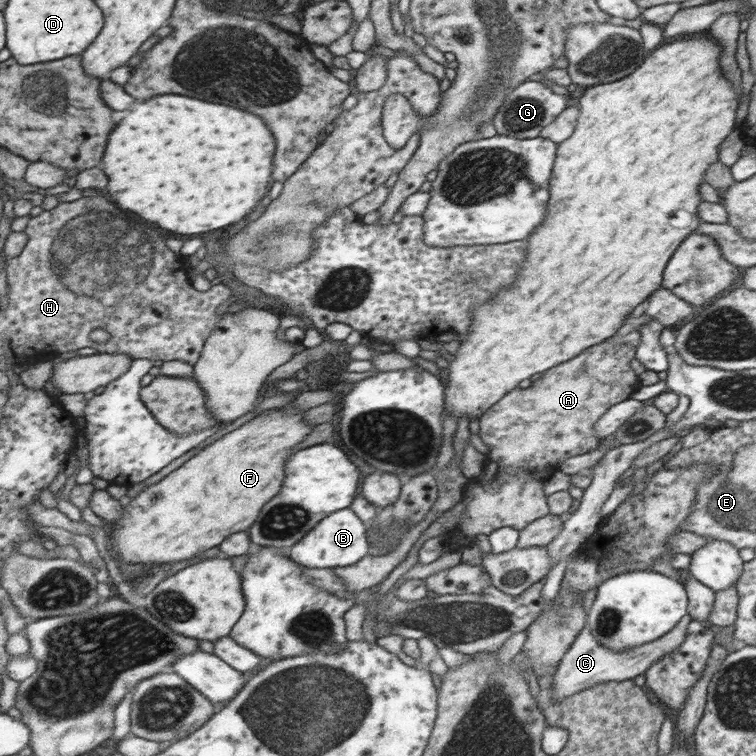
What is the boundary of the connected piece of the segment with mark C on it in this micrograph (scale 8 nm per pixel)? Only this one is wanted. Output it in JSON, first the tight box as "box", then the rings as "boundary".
{"box":[551,613,691,701],"boundary":[[[686,613],[686,615],[683,616],[669,632],[663,634],[662,637],[636,646],[635,648],[629,648],[623,652],[615,652],[610,648],[605,648],[605,646],[598,644],[595,638],[592,637],[587,625],[585,625],[577,633],[571,646],[569,646],[559,661],[559,664],[556,666],[553,674],[553,694],[551,694],[553,701],[559,701],[566,696],[572,696],[592,684],[607,681],[619,682],[622,680],[632,680],[636,675],[639,676],[639,674],[643,674],[656,660],[673,652],[683,642],[683,639],[687,635],[686,628],[689,621],[691,621],[690,613]]]}

